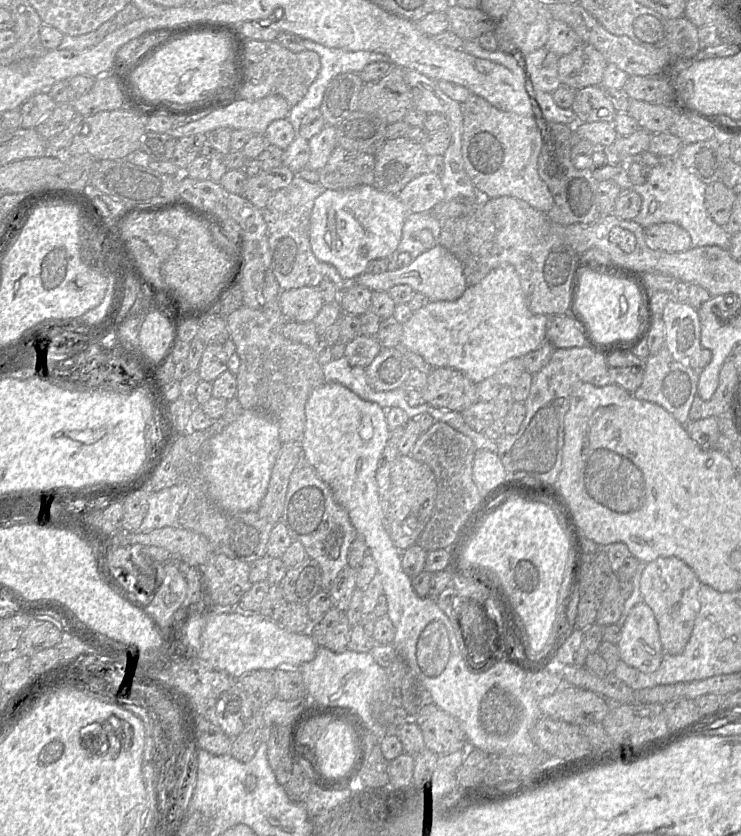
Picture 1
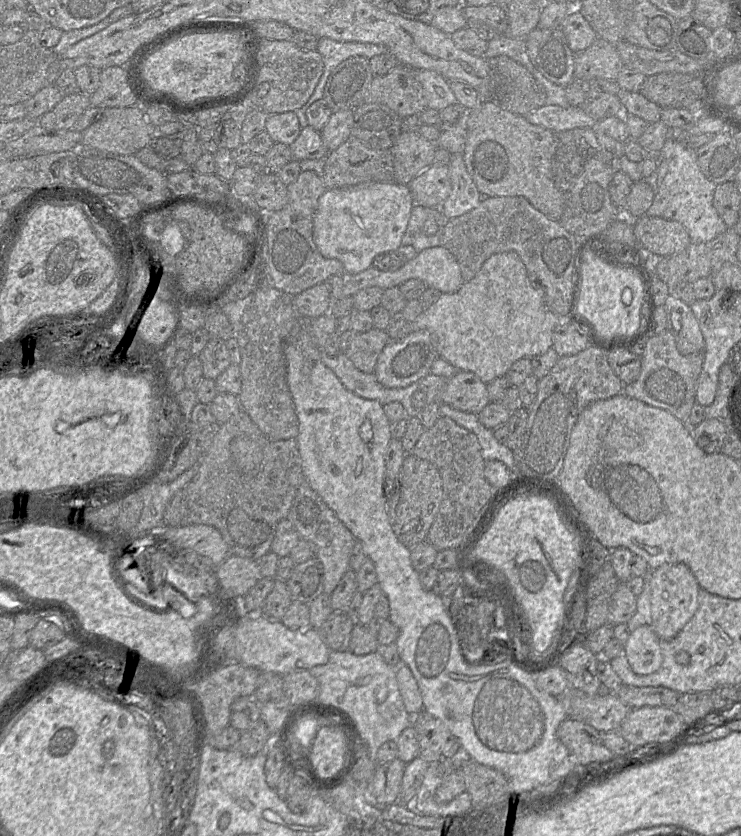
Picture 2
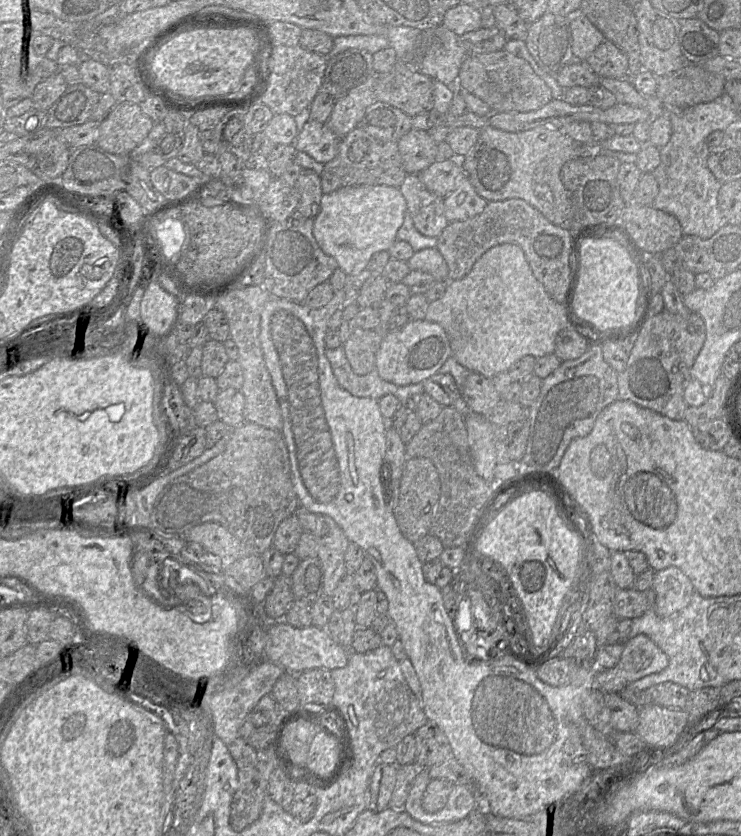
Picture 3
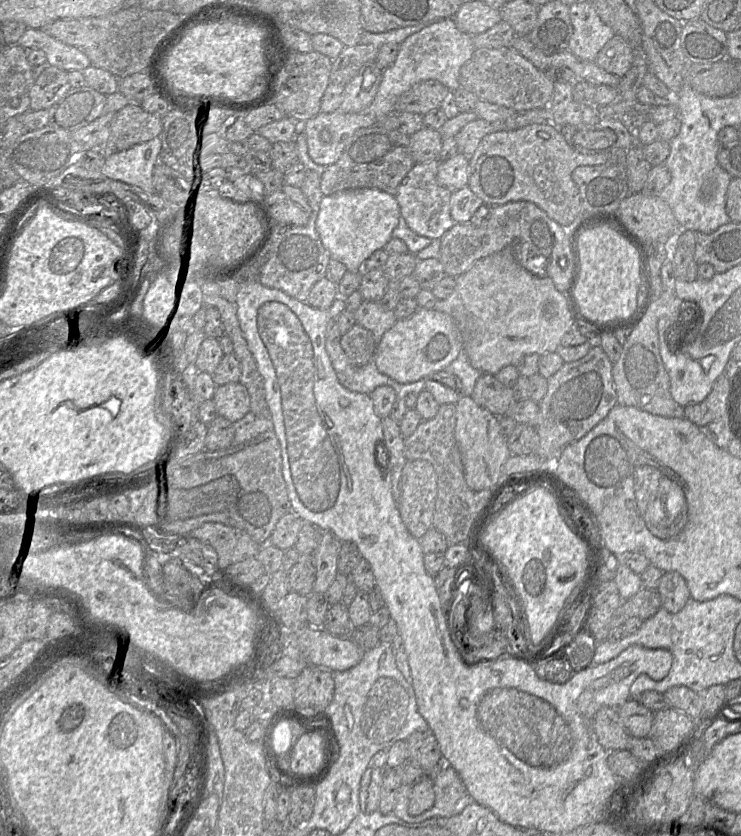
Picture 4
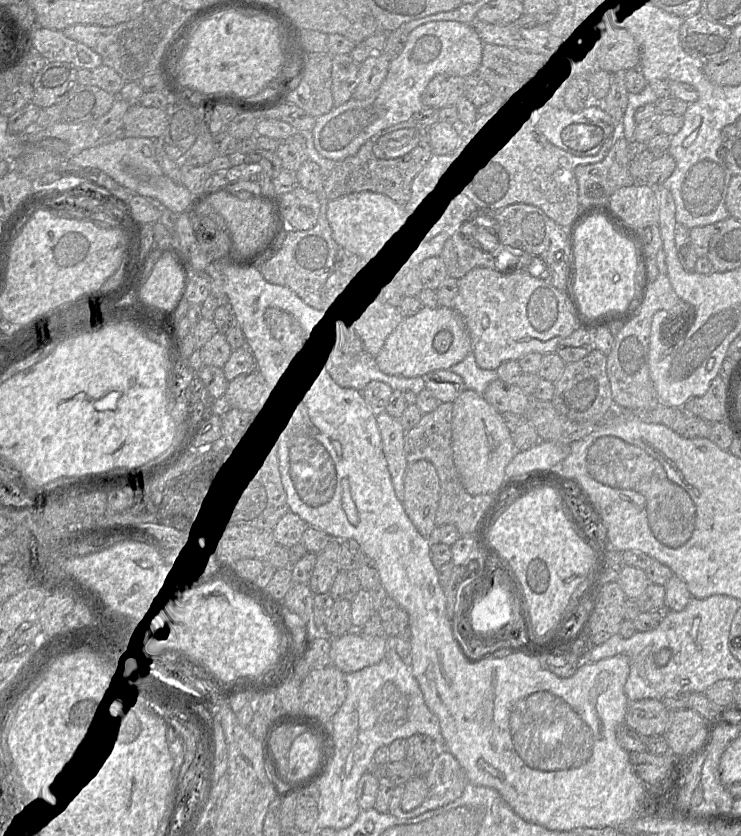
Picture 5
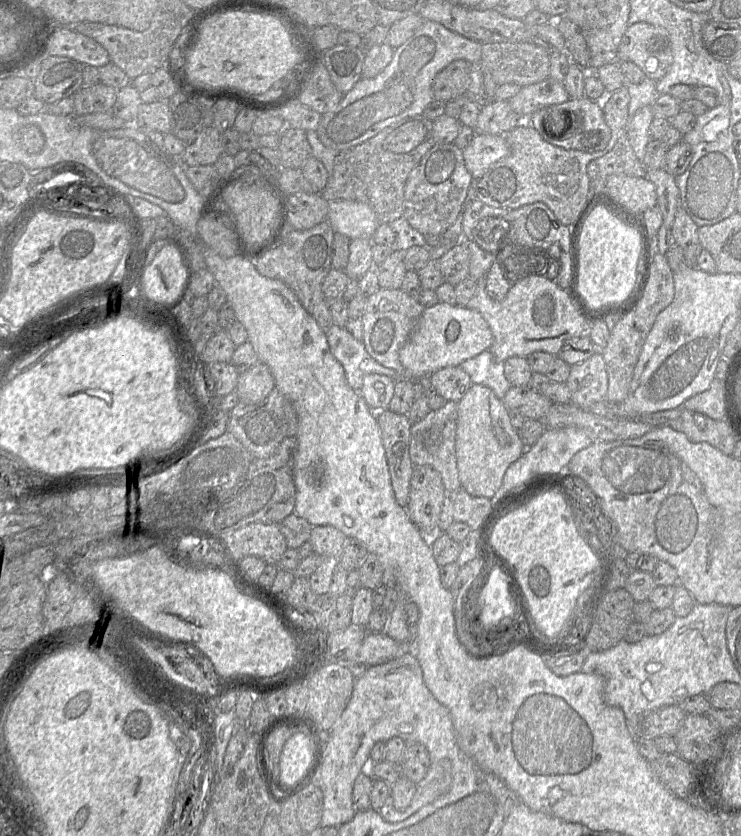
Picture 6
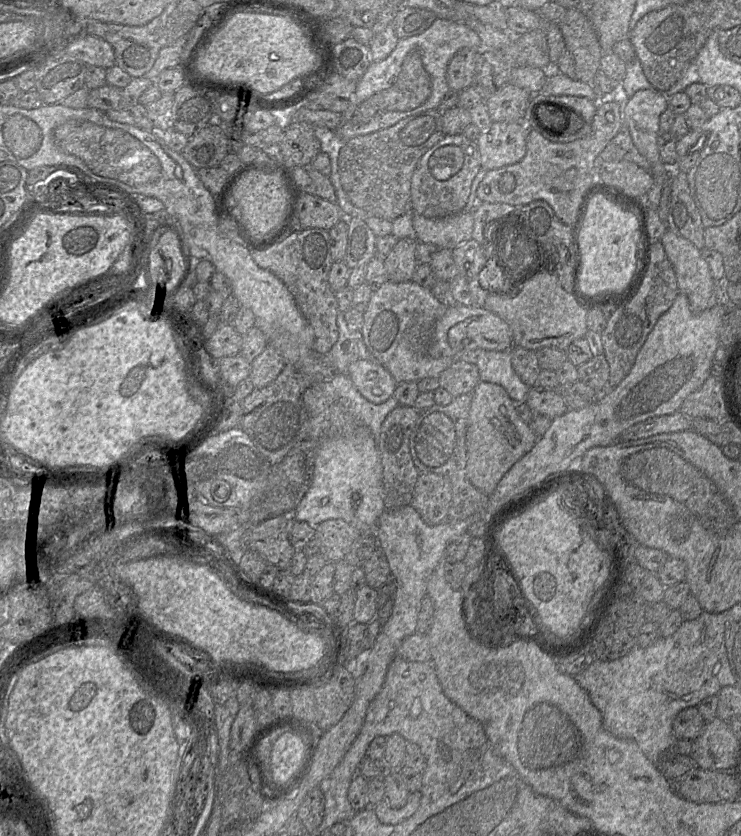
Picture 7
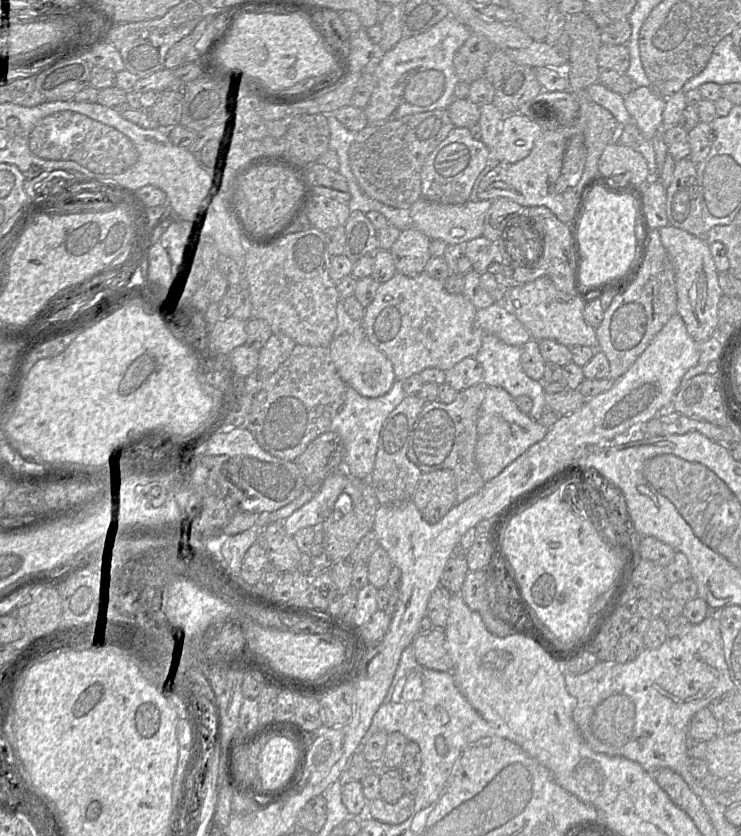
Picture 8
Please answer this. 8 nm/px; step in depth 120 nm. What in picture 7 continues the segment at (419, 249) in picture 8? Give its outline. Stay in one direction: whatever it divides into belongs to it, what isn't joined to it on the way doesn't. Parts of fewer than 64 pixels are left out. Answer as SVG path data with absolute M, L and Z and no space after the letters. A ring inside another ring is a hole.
M399 239L390 253L384 257L389 281L407 282L412 280L415 268L418 265L415 256L418 242L417 239Z

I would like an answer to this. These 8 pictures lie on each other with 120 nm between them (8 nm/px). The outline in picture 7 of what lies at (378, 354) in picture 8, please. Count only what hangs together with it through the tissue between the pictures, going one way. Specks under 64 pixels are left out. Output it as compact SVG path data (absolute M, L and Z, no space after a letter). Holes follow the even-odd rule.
M357 360L348 367L348 377L359 393L373 404L389 399L396 383L391 374L379 363Z

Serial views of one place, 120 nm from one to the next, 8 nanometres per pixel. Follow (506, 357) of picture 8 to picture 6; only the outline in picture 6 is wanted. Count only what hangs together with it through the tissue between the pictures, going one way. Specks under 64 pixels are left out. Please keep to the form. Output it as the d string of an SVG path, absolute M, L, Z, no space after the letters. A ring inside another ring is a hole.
M489 350L465 360L459 367L469 375L472 384L488 387L499 399L511 387L504 375L504 362L497 361Z

